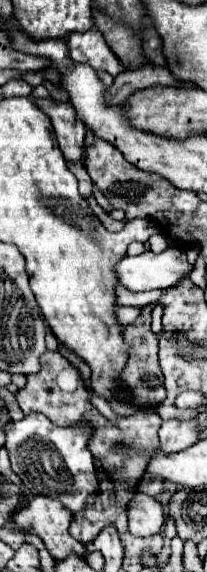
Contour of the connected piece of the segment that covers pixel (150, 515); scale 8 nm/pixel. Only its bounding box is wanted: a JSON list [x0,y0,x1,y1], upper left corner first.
[127,492,165,536]

